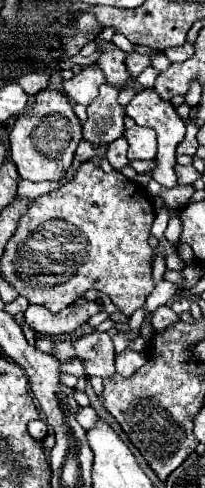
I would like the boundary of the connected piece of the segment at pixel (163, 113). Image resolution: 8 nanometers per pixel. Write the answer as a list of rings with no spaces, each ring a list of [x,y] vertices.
[[[142,89],[134,95],[134,99],[124,107],[126,115],[130,115],[134,119],[136,125],[144,125],[144,127],[152,127],[158,135],[158,165],[152,173],[152,177],[166,189],[176,187],[176,173],[174,173],[174,165],[176,165],[176,145],[184,139],[186,135],[186,127],[184,121],[178,117],[176,109],[172,107],[170,101],[162,101],[158,97],[158,93],[154,93],[154,89]]]

